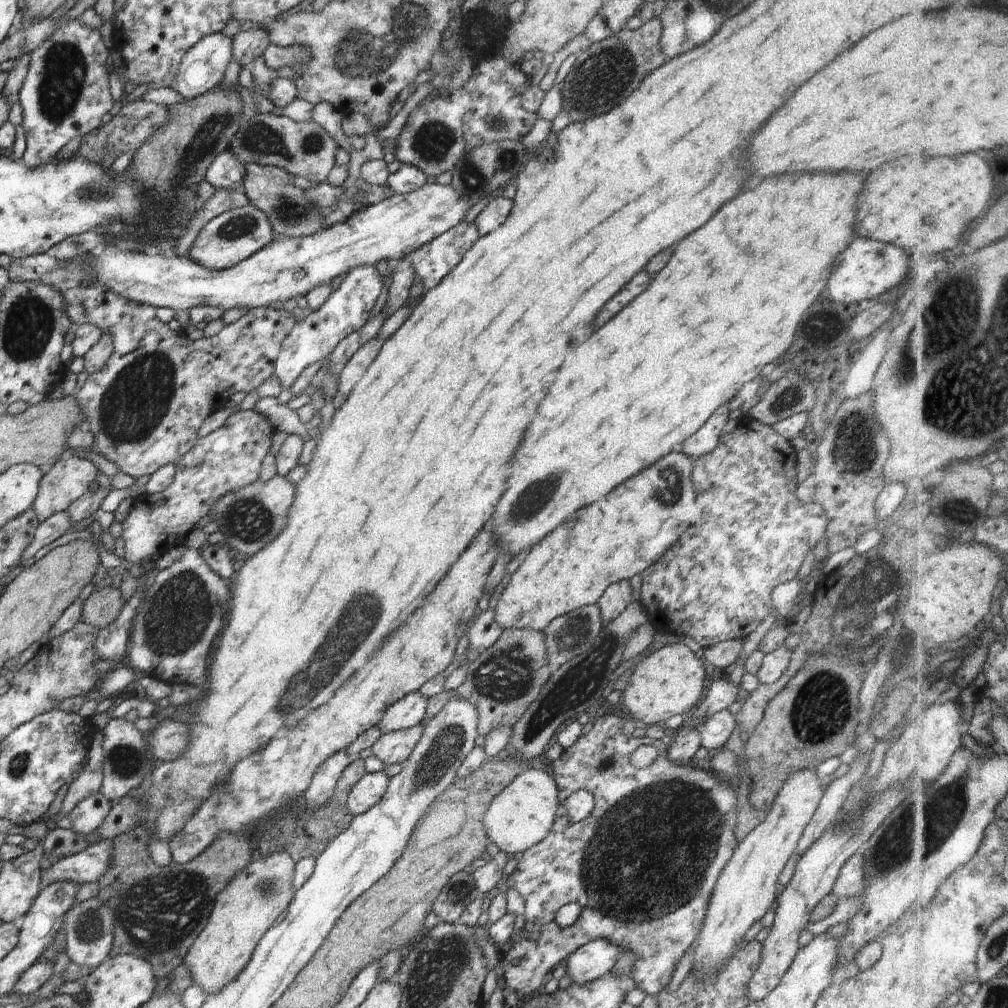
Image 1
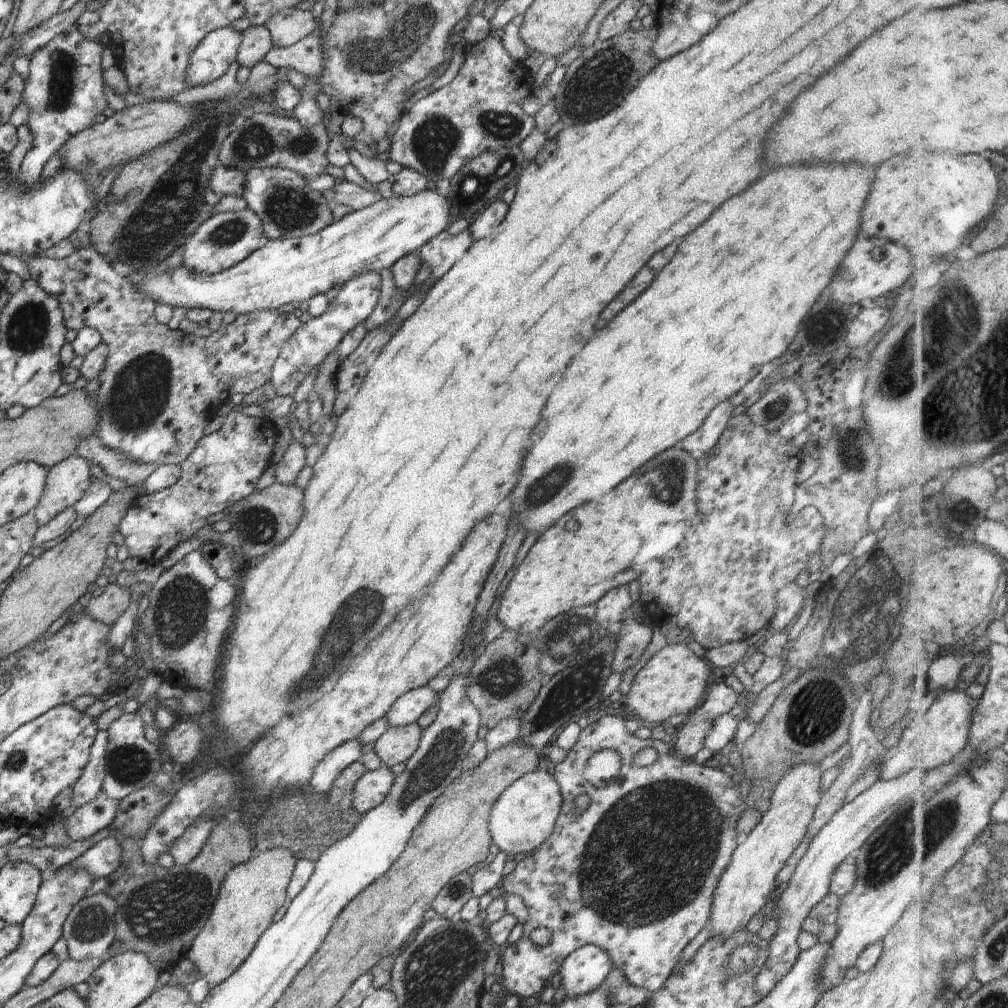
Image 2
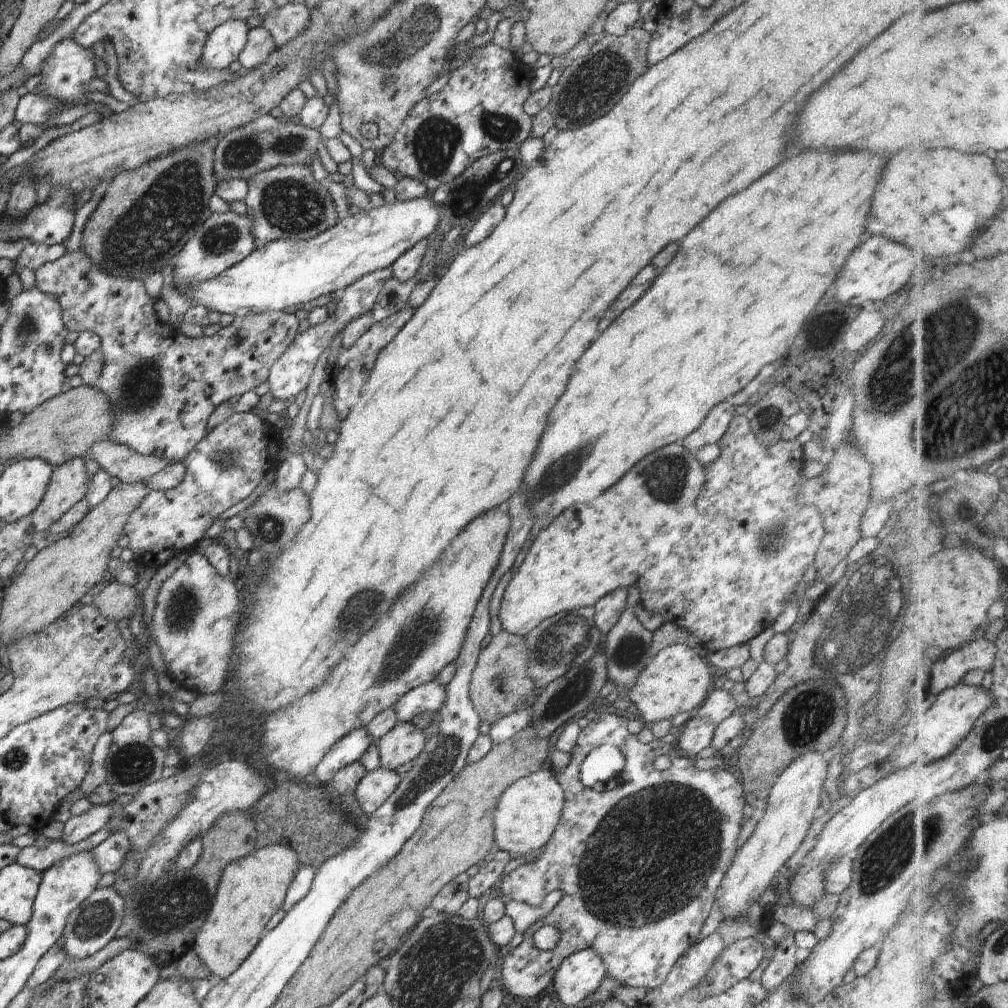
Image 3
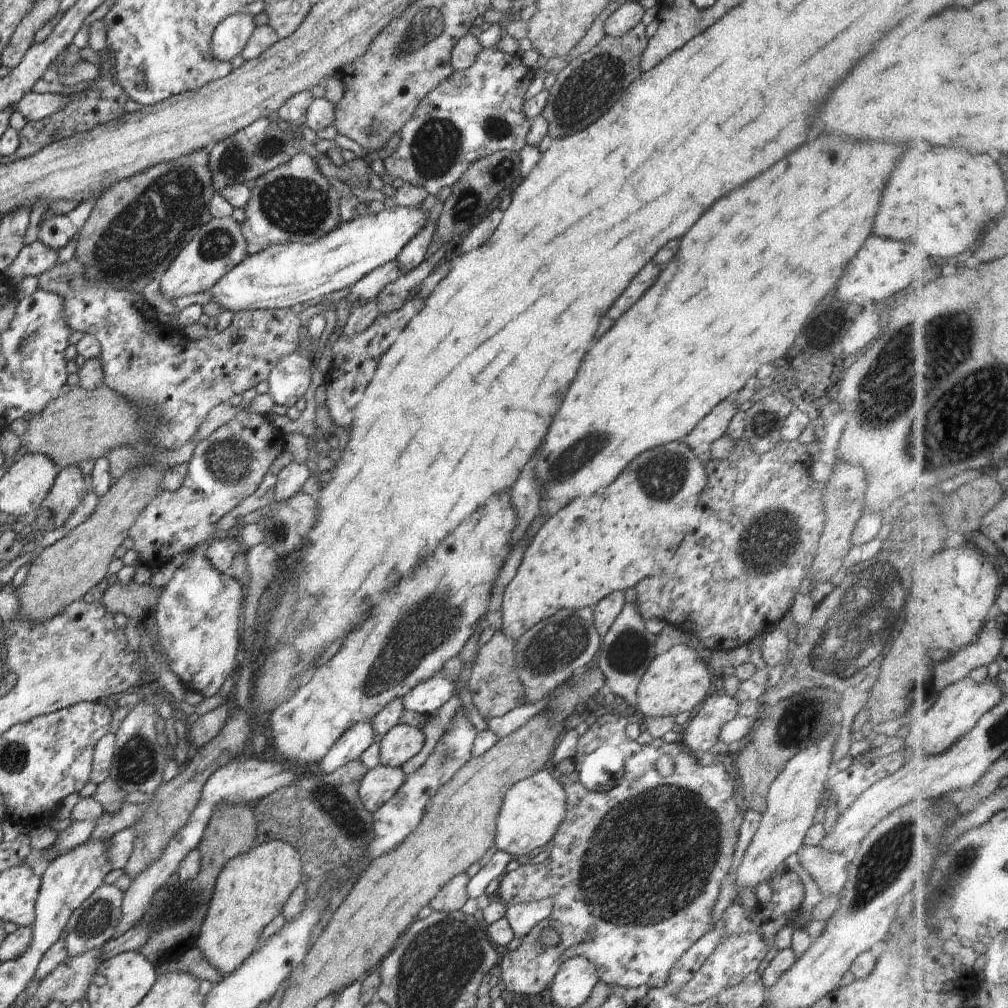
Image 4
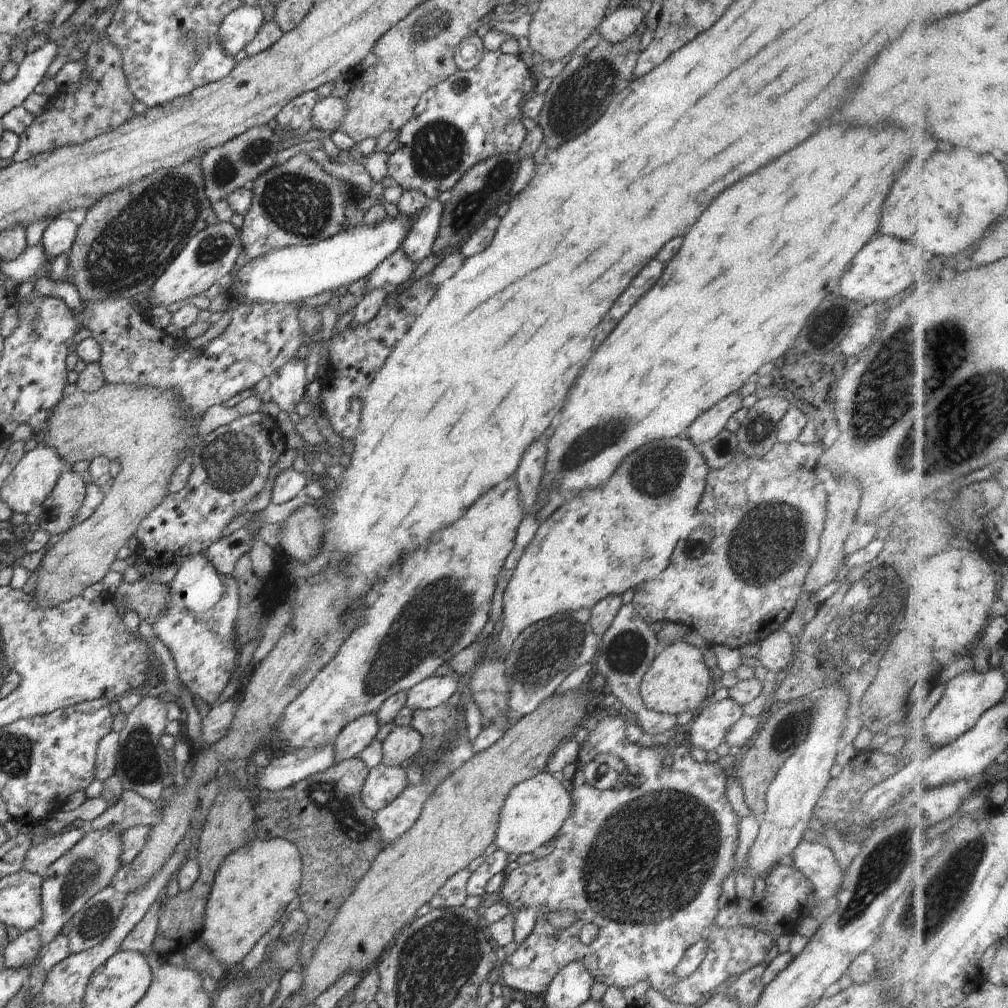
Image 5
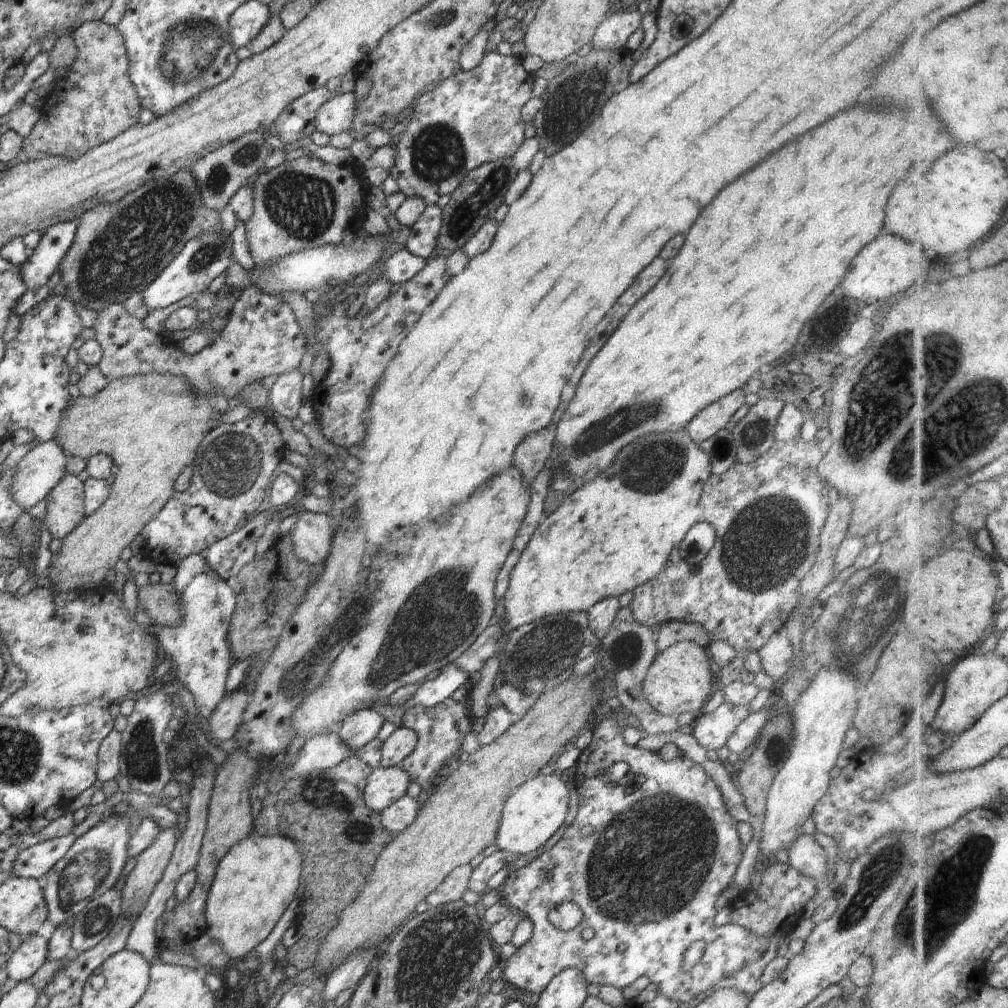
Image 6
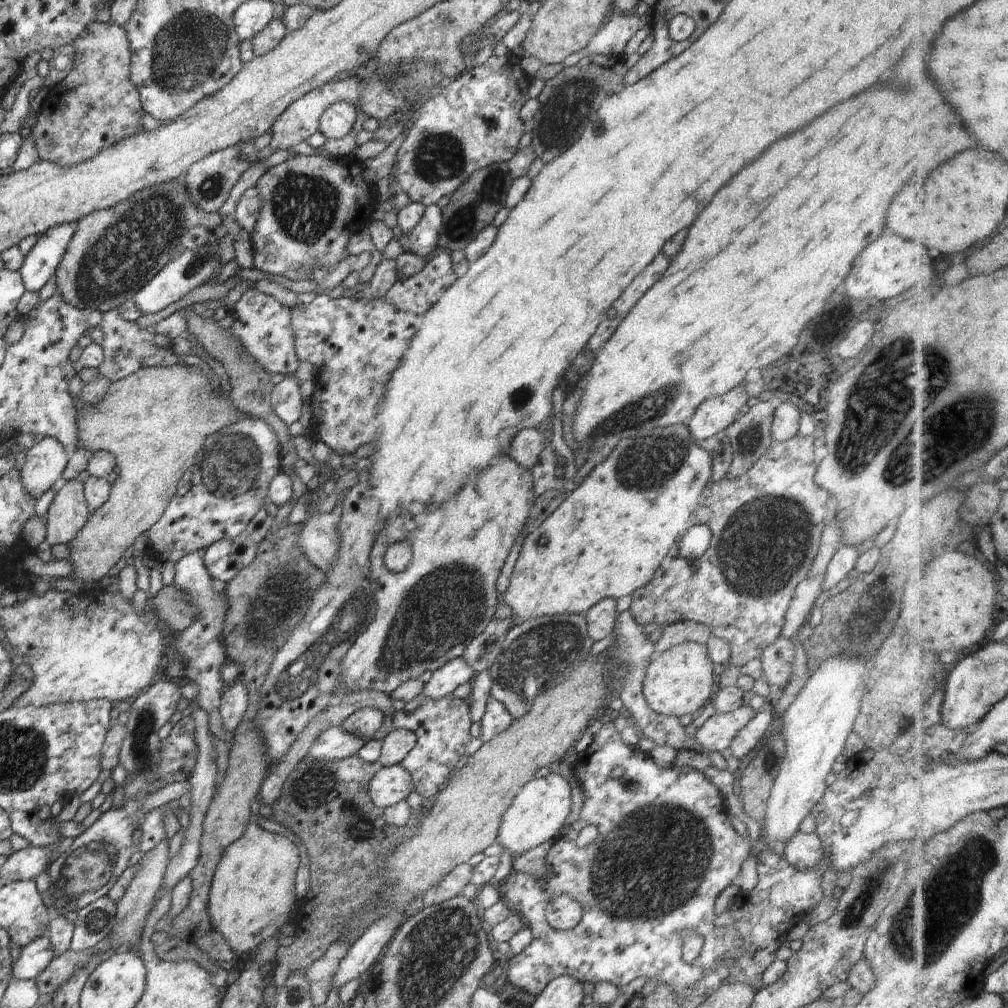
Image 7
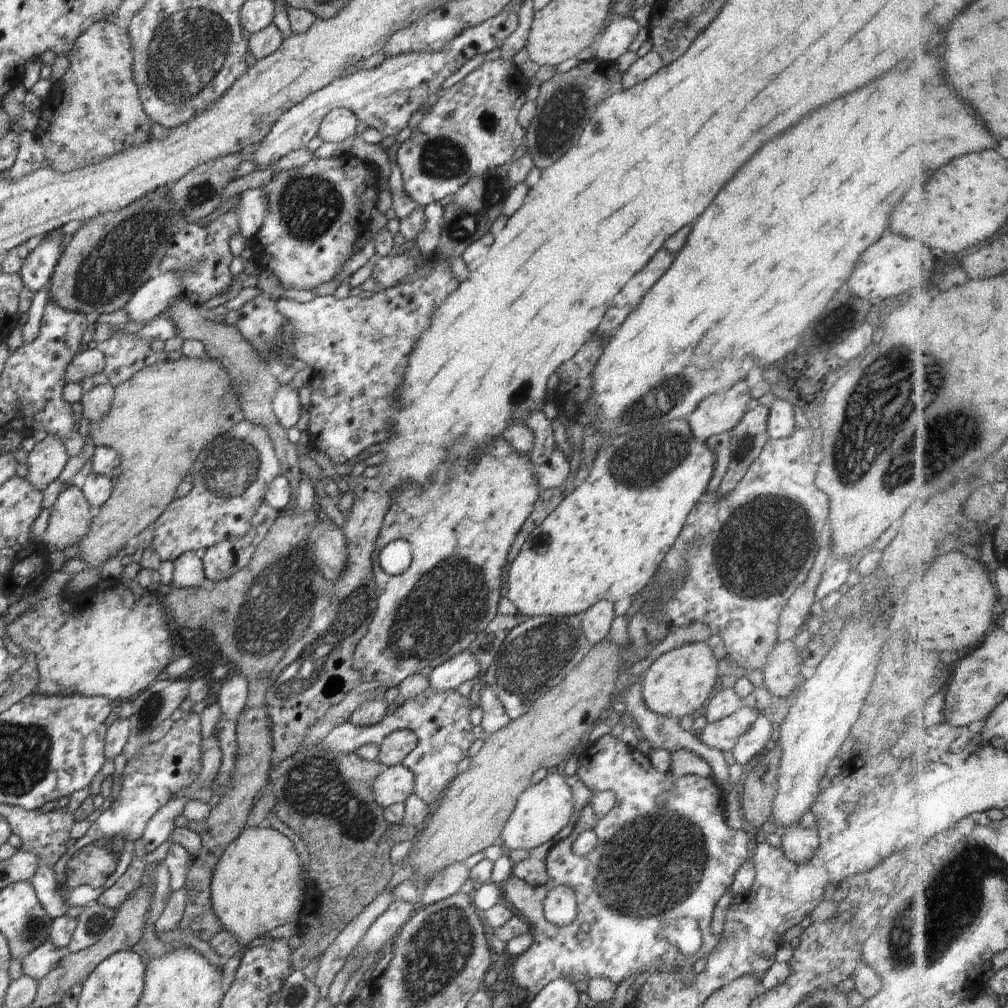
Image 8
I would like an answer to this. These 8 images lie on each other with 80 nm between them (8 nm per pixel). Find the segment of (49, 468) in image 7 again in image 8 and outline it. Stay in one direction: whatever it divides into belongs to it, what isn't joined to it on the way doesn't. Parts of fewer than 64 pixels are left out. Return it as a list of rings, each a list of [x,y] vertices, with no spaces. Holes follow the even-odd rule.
[[[52,434],[38,442],[29,453],[26,461],[28,473],[23,479],[32,484],[32,488],[36,488],[38,492],[44,492],[49,484],[62,474],[69,460],[68,454],[62,440]]]

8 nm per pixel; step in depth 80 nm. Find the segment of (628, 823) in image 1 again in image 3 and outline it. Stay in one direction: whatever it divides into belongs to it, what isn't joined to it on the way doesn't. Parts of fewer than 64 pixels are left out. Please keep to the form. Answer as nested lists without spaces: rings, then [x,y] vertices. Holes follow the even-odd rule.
[[[604,713],[580,731],[570,763],[565,768],[556,769],[555,779],[565,796],[556,830],[542,848],[544,852],[530,863],[503,876],[500,890],[505,900],[541,903],[552,891],[564,893],[543,919],[525,930],[520,945],[516,948],[507,947],[500,953],[501,988],[513,994],[518,1004],[524,998],[538,996],[544,989],[551,990],[555,972],[562,961],[575,951],[584,949],[592,949],[600,955],[605,974],[621,985],[657,989],[667,979],[674,963],[700,936],[706,918],[716,907],[721,882],[736,858],[739,850],[737,838],[744,821],[743,808],[746,804],[745,792],[736,772],[722,769],[721,766],[701,770],[694,766],[693,757],[684,755],[675,744],[664,743],[662,739],[644,744],[637,735],[628,732],[627,721],[622,715]],[[606,743],[622,751],[625,767],[621,778],[608,790],[595,791],[582,784],[579,766],[592,749]],[[661,754],[668,754],[671,760],[671,766],[665,771],[658,771],[653,765],[654,759]],[[542,925],[550,925],[558,930],[560,940],[556,948],[549,951],[536,948],[533,934]]]

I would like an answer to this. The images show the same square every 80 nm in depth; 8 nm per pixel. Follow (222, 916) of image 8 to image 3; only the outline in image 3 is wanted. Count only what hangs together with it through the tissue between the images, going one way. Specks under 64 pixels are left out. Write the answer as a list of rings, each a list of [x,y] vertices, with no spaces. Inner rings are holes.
[[[275,844],[257,848],[252,854],[232,861],[223,868],[206,922],[200,927],[192,948],[215,980],[230,976],[250,956],[264,935],[264,927],[268,924],[268,920],[281,909],[289,884],[294,880],[299,864],[297,852],[291,846]]]

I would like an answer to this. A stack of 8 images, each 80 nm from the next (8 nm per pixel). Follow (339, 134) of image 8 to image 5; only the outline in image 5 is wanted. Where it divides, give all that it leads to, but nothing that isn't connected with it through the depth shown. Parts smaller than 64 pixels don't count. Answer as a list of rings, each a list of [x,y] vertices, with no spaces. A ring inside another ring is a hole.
[[[328,96],[318,100],[312,108],[313,129],[324,130],[324,132],[334,133],[340,128],[342,118],[346,116],[346,100]]]

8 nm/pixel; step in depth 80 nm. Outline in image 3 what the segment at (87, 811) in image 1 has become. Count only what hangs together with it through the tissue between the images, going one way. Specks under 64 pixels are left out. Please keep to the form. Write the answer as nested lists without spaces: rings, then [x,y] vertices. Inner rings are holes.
[[[115,800],[106,806],[94,805],[88,812],[85,812],[80,816],[72,815],[71,818],[65,822],[63,835],[60,841],[73,845],[86,840],[86,838],[92,836],[95,832],[98,832],[104,825],[108,824],[108,820],[112,812],[111,805],[114,802]]]

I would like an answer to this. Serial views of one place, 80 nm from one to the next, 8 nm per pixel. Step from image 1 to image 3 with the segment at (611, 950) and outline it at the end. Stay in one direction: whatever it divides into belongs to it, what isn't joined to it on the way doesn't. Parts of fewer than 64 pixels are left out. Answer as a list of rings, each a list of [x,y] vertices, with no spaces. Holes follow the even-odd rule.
[[[592,949],[575,951],[557,968],[551,990],[565,1006],[578,1007],[596,992],[605,977],[600,955]]]

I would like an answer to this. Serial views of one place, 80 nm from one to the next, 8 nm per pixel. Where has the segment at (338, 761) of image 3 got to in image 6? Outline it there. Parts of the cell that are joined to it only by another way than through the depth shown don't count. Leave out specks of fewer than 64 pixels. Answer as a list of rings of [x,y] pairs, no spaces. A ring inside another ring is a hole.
[[[364,709],[348,716],[338,729],[340,740],[356,753],[360,748],[377,739],[385,723],[383,717],[373,709]]]

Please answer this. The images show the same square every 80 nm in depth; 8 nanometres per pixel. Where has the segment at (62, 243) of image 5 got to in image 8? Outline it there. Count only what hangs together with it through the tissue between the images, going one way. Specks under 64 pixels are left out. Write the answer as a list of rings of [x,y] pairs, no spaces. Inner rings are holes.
[[[57,229],[53,232],[48,232],[47,235],[48,238],[44,238],[44,240],[30,252],[30,255],[24,260],[24,265],[18,273],[20,278],[22,278],[23,286],[34,294],[48,287],[50,278],[52,278],[58,260],[60,260],[63,253],[62,247],[60,248],[60,246],[66,234],[62,233],[61,229]]]

